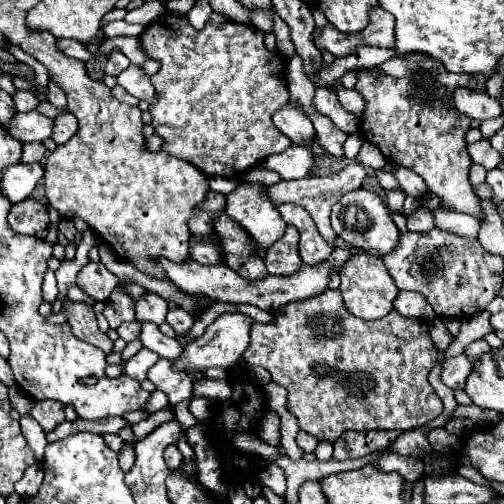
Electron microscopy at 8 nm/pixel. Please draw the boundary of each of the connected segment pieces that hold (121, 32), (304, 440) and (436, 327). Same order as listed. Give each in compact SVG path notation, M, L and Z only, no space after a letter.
M108 22L104 28L106 36L140 36L144 30L142 24L128 24L128 22Z
M300 430L298 436L296 436L296 444L298 444L302 450L306 450L306 452L314 452L314 448L316 448L316 444L318 444L318 438L312 436L312 434L308 434L308 432L304 432L304 430Z
M434 320L434 324L430 326L430 336L432 336L432 342L436 346L438 352L446 352L448 346L454 342L454 336L446 330L446 326L442 324L442 320Z

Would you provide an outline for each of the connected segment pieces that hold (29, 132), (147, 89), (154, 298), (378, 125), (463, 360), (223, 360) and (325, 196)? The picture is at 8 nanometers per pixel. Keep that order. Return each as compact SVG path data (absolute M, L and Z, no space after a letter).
M18 112L12 122L8 132L22 142L44 142L48 138L52 138L54 126L52 126L52 118L42 116L40 112Z
M128 66L118 76L118 84L122 88L126 88L126 92L130 92L132 96L136 96L138 100L146 100L146 102L152 102L154 100L152 82L150 82L150 78L138 66Z
M146 292L140 300L136 300L136 320L138 322L150 320L154 324L164 324L166 314L168 314L168 302L154 292Z
M410 52L410 54L400 54L392 56L380 66L372 68L362 68L358 72L358 82L356 90L360 96L366 100L364 114L360 118L360 134L364 140L376 144L386 160L404 164L406 168L412 168L418 176L424 178L428 184L428 190L434 192L442 202L446 202L452 210L458 212L468 212L478 218L482 218L480 212L480 200L474 194L470 182L468 182L468 168L472 164L470 154L468 154L468 144L466 144L466 132L470 130L470 118L460 114L458 108L454 106L454 92L458 88L466 90L486 90L486 76L468 76L468 74L452 74L444 68L440 60L434 60L432 56L426 56L422 52Z
M454 356L454 358L448 358L444 360L442 364L442 382L446 386L450 386L452 390L458 390L458 388L464 388L466 384L466 378L468 374L474 370L472 366L472 360L466 358L466 356Z
M224 312L220 314L206 330L204 334L190 342L186 348L184 348L184 354L180 360L174 362L174 368L182 368L182 370L188 370L188 368L200 368L200 370L206 370L206 368L230 368L234 366L236 362L242 360L242 354L244 350L248 348L250 344L250 330L252 330L252 318L248 314L242 314L242 312Z
M352 162L348 164L340 174L334 174L334 176L308 176L308 178L302 178L302 180L284 180L284 182L278 182L274 186L268 188L268 196L274 200L274 204L284 204L284 202L294 202L302 208L306 208L312 216L312 220L316 222L318 226L318 232L322 234L322 238L332 246L336 248L336 232L332 232L332 226L330 226L330 210L332 210L332 204L336 204L336 200L340 200L344 194L360 188L362 180L366 176L366 170L362 164L358 162Z

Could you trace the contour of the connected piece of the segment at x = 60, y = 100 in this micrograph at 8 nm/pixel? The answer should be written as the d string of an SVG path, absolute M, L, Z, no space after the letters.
M54 80L48 82L48 102L54 104L56 108L64 108L66 106L66 92Z

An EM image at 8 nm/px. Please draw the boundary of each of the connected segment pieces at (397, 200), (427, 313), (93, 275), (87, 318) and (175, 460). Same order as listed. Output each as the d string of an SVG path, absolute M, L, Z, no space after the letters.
M400 188L398 190L386 190L386 202L388 202L388 206L392 206L396 210L402 210L404 200L406 200L404 190L400 190Z
M400 292L398 308L394 310L410 318L430 318L430 320L438 318L436 312L432 312L432 306L420 294L414 294L414 292Z
M88 262L78 274L78 288L92 296L94 300L106 300L110 292L120 284L120 280L106 270L102 262Z
M64 300L64 312L68 314L68 324L72 326L72 334L96 348L100 348L106 354L112 354L114 342L98 328L94 310L86 304Z
M172 444L172 446L166 448L166 452L164 452L164 460L166 460L168 468L178 468L178 466L182 464L182 454L180 454L180 450L178 450L176 444Z

